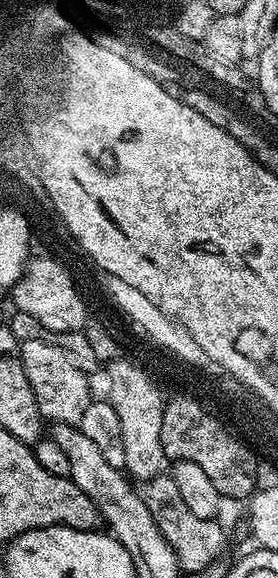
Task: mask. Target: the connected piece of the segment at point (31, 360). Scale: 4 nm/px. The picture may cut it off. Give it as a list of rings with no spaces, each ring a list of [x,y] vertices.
[[[33,339],[24,341],[17,354],[25,367],[25,375],[29,375],[29,383],[33,383],[33,395],[37,399],[37,407],[44,422],[56,425],[78,425],[81,415],[85,415],[85,407],[93,400],[88,374],[82,373],[74,366],[73,359],[51,339],[42,341]]]

